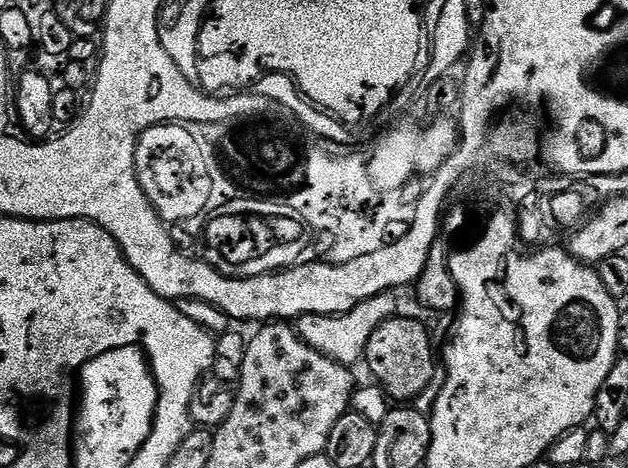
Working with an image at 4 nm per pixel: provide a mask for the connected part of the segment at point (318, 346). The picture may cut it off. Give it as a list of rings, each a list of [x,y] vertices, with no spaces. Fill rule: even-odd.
[[[395,291],[374,294],[374,298],[366,298],[349,312],[343,312],[337,316],[330,314],[299,316],[294,321],[294,327],[306,346],[318,350],[318,354],[326,354],[326,358],[339,364],[356,366],[356,363],[364,360],[364,351],[370,342],[370,337],[374,335],[374,330],[378,330],[378,326],[382,326],[382,322],[391,320],[393,316],[397,315],[396,296]]]

